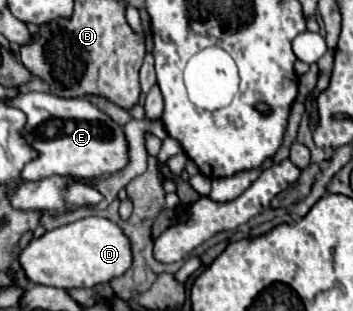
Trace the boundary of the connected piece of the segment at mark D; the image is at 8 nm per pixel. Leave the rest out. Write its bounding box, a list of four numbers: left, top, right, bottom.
[20,216,132,288]

